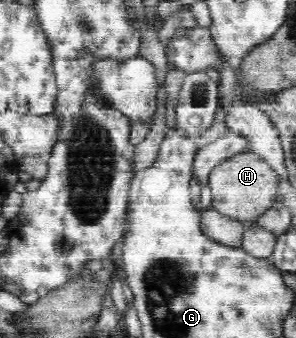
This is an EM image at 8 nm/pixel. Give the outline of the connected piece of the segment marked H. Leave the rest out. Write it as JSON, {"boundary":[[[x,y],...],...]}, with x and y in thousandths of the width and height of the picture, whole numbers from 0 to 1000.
{"boundary":[[[821,450],[770,464],[730,494],[706,530],[716,562],[716,615],[794,651],[858,660],[892,624],[912,618],[943,574],[943,521],[919,494],[855,450]]]}

